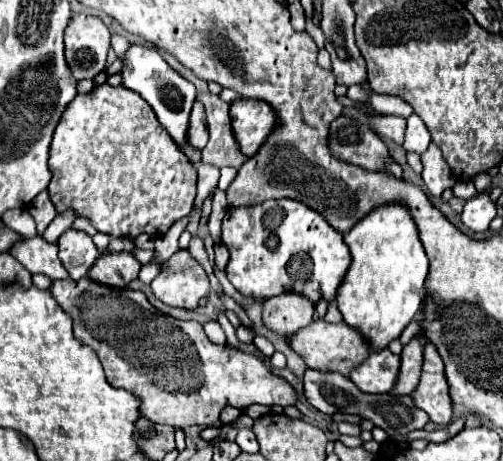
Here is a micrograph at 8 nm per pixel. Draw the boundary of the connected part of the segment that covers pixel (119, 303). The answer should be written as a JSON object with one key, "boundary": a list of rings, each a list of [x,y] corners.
{"boundary":[[[83,277],[79,281],[63,279],[53,281],[51,295],[57,303],[73,317],[73,335],[87,343],[103,363],[107,381],[111,387],[123,387],[137,397],[141,397],[141,415],[153,423],[163,423],[171,427],[189,427],[189,425],[215,425],[223,407],[231,405],[239,411],[249,405],[295,405],[295,389],[283,379],[273,375],[267,365],[253,353],[245,353],[231,345],[215,345],[207,339],[203,325],[199,321],[179,321],[159,313],[141,291],[131,289],[113,289]]]}

